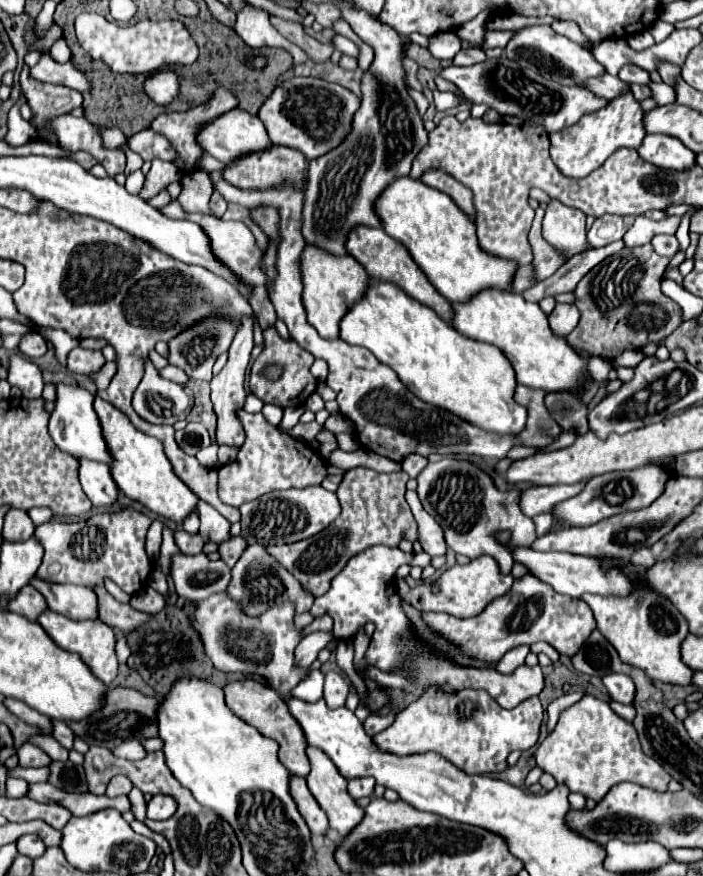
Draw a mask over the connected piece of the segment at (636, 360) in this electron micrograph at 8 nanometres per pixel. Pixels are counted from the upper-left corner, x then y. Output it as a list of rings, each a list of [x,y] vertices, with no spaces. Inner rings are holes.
[[[639,349],[637,351],[625,351],[625,353],[621,353],[617,357],[615,367],[631,367],[631,369],[635,369],[643,359],[645,359],[645,353],[639,351]]]

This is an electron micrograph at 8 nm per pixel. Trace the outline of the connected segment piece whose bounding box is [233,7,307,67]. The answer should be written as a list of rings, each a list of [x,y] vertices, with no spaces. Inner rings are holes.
[[[245,7],[243,11],[237,13],[237,21],[233,25],[233,29],[237,31],[237,35],[251,47],[251,49],[261,49],[261,47],[283,47],[287,49],[293,59],[295,59],[295,67],[303,61],[307,61],[307,55],[293,45],[291,41],[287,41],[281,33],[277,33],[277,29],[273,29],[271,21],[269,21],[269,13],[265,9],[259,7]]]

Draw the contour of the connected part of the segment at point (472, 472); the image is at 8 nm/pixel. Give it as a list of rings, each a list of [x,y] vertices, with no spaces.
[[[443,459],[439,463],[429,463],[417,477],[417,495],[423,509],[441,525],[445,533],[447,547],[455,553],[467,557],[491,555],[503,573],[511,573],[513,555],[509,547],[497,543],[495,533],[511,531],[511,545],[529,547],[537,535],[531,517],[527,517],[519,507],[519,491],[501,493],[493,479],[473,461]]]

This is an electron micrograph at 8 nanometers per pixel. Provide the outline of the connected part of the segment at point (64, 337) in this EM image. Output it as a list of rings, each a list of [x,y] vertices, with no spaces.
[[[31,325],[31,327],[33,327],[37,333],[41,333],[47,341],[53,343],[57,361],[59,361],[61,365],[65,365],[65,357],[67,357],[67,353],[79,345],[77,339],[73,339],[69,333],[65,333],[65,331],[61,331],[61,329],[57,331],[57,329],[51,329],[51,327],[39,327],[39,325]]]

